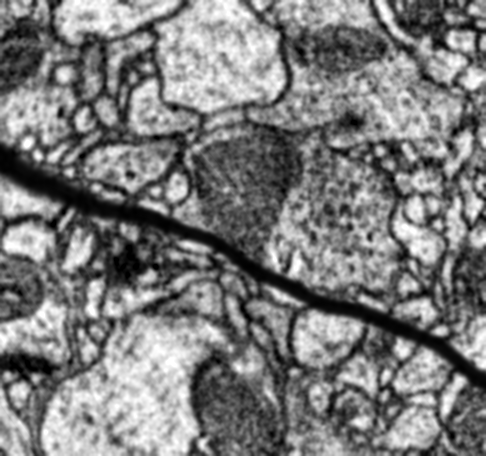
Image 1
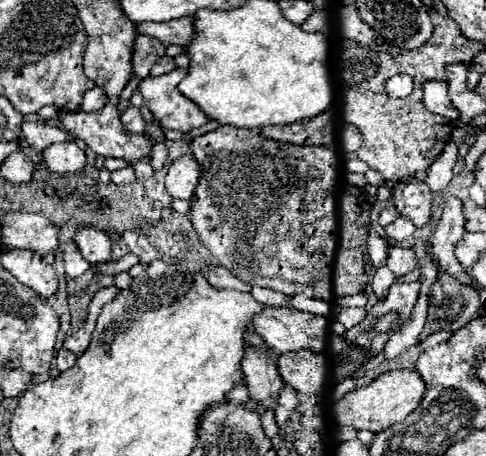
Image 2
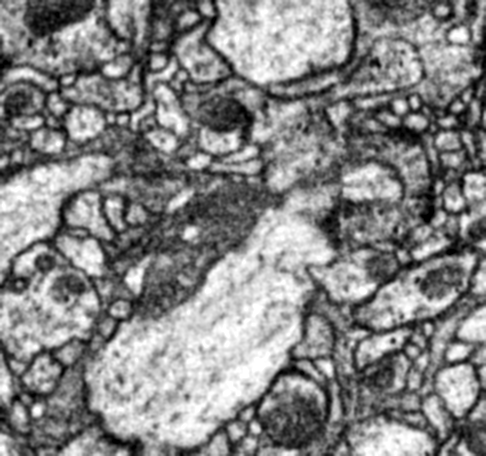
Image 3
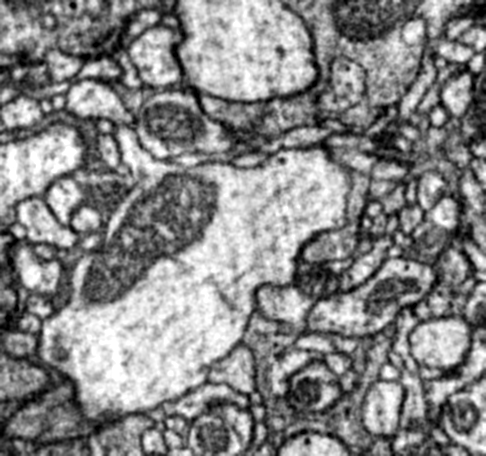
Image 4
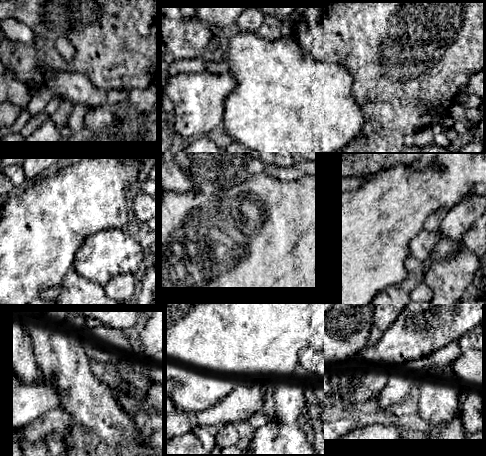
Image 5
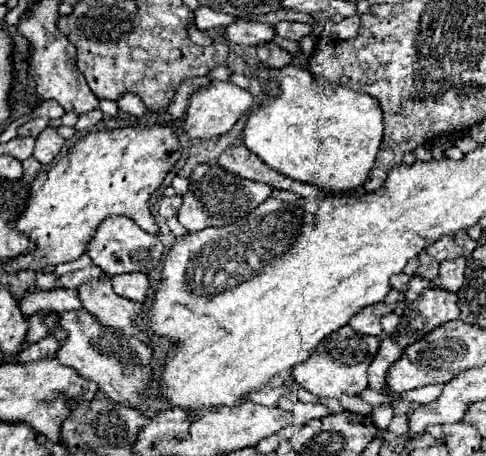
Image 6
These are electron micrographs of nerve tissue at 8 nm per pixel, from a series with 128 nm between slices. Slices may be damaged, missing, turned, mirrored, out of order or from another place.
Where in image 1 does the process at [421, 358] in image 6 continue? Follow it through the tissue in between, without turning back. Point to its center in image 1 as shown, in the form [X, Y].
[321, 338]

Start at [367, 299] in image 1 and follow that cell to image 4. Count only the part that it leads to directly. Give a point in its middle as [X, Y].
[365, 267]

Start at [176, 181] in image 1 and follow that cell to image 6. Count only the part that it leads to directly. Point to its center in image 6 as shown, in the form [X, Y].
[216, 198]

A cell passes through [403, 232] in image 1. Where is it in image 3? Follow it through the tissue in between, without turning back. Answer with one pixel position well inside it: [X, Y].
[474, 185]

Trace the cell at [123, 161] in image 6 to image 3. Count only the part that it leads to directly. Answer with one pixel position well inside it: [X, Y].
[24, 208]

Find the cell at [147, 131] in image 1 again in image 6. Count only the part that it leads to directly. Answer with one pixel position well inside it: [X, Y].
[213, 111]

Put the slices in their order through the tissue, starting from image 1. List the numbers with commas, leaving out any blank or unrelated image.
1, 2, 3, 4, 5, 6

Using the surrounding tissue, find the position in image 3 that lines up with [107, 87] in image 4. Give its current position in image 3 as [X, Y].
[166, 87]

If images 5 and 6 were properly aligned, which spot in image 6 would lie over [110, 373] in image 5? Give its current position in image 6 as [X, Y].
[72, 398]

